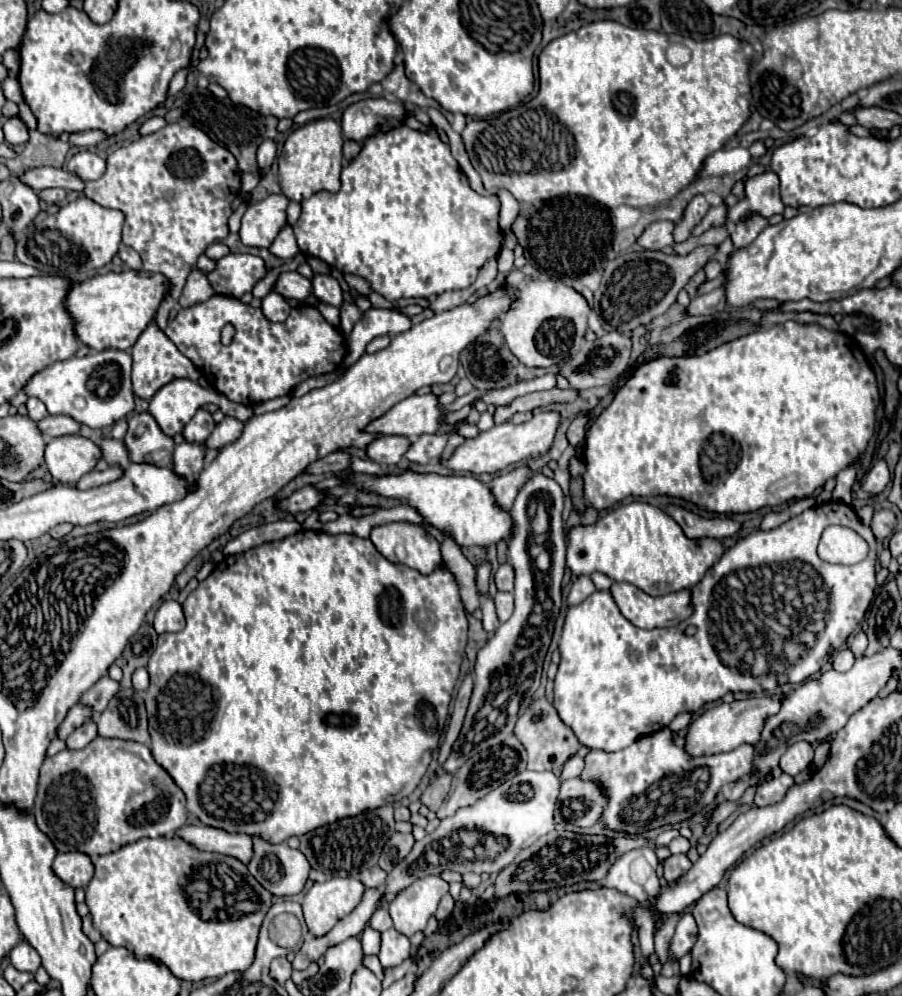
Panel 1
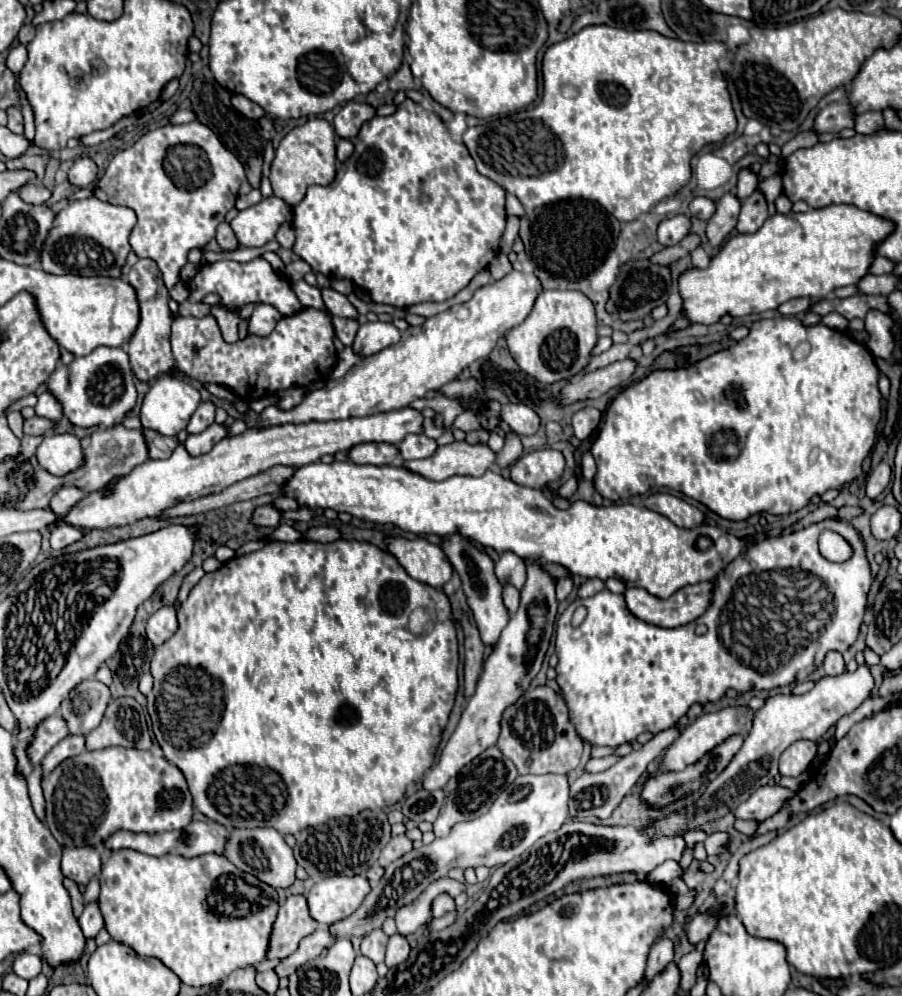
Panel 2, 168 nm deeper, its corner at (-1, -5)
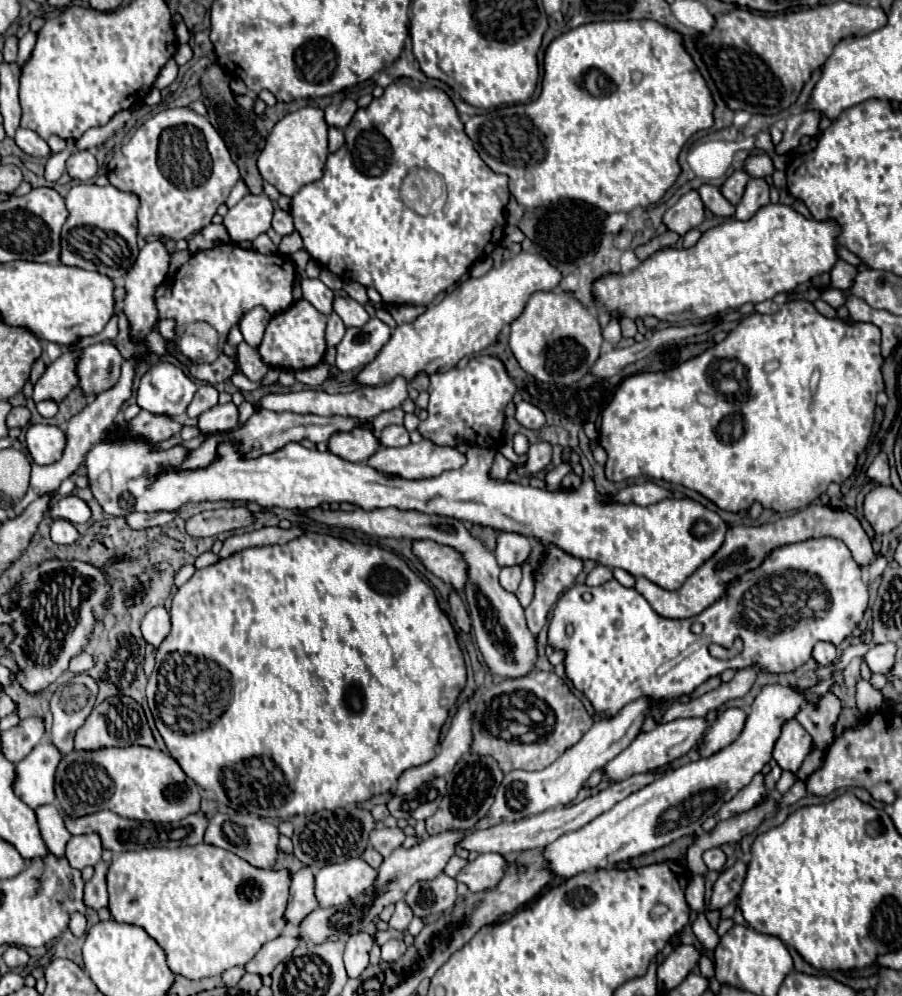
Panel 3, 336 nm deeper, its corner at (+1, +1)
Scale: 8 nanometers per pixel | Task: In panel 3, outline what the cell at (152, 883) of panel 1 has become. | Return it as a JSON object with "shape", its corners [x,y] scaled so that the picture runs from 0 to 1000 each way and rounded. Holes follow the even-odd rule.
{"shape":[[[218,847],[212,851],[161,851],[154,855],[134,855],[125,859],[119,873],[121,916],[127,926],[159,932],[185,958],[187,972],[210,984],[243,980],[258,970],[272,970],[292,948],[312,940],[314,912],[318,910],[323,880],[318,873],[289,873],[265,859]]]}

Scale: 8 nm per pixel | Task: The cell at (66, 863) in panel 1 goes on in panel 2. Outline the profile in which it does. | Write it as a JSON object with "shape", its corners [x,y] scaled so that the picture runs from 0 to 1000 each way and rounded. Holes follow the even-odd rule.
{"shape":[[[105,849],[72,851],[68,863],[70,880],[83,884],[85,888],[96,888],[103,880],[112,876],[112,861]]]}

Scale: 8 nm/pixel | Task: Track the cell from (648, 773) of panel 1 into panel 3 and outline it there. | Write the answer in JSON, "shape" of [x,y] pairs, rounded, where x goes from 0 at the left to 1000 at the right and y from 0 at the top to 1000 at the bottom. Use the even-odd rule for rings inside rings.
{"shape":[[[819,711],[804,713],[795,721],[795,725],[788,727],[784,737],[779,739],[779,743],[777,743],[775,751],[773,751],[775,759],[786,761],[793,755],[802,753],[804,749],[808,749],[819,739],[819,735],[824,733],[824,727],[826,727],[826,715],[824,713],[819,713]]]}

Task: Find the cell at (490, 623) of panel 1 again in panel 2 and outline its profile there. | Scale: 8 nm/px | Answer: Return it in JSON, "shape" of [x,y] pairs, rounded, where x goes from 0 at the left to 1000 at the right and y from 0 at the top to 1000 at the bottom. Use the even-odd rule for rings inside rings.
{"shape":[[[498,536],[491,544],[489,544],[491,554],[496,556],[498,564],[502,566],[502,570],[507,572],[509,580],[511,580],[511,588],[513,588],[513,596],[518,600],[520,612],[524,616],[527,629],[533,637],[533,643],[538,649],[549,649],[551,641],[555,639],[555,633],[562,629],[564,624],[564,612],[558,606],[555,600],[555,586],[549,578],[547,572],[547,562],[542,560],[542,556],[533,554],[531,550],[524,548],[524,544],[520,540],[511,540],[511,536]]]}

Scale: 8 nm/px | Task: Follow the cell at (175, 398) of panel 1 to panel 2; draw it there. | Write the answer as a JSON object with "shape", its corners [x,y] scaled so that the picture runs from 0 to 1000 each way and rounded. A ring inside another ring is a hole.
{"shape":[[[178,378],[174,382],[167,384],[165,388],[165,394],[161,396],[159,400],[159,406],[156,406],[156,426],[159,430],[165,430],[165,432],[174,432],[176,436],[183,436],[183,438],[194,438],[198,436],[198,432],[203,432],[207,428],[207,424],[212,422],[218,406],[221,406],[223,398],[221,398],[221,392],[216,388],[212,388],[210,384],[205,384],[203,380],[196,380],[196,378]]]}

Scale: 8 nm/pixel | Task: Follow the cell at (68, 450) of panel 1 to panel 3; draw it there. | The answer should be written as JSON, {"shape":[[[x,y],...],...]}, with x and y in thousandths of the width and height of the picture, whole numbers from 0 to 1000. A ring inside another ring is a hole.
{"shape":[[[39,426],[30,432],[30,450],[39,466],[59,466],[70,458],[74,448],[72,434],[65,428]]]}

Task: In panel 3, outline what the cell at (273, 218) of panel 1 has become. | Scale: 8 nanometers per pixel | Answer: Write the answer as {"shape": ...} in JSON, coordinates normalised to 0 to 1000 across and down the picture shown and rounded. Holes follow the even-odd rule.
{"shape":[[[274,195],[252,213],[247,225],[258,243],[283,241],[287,235],[300,229],[303,213],[305,207],[296,195]]]}

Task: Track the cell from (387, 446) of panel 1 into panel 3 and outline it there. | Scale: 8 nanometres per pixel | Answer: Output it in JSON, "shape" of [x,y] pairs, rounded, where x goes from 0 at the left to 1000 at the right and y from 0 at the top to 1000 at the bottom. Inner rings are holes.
{"shape":[[[394,430],[394,434],[376,434],[376,438],[367,438],[365,442],[365,454],[387,464],[407,464],[420,450],[420,440],[400,430]]]}

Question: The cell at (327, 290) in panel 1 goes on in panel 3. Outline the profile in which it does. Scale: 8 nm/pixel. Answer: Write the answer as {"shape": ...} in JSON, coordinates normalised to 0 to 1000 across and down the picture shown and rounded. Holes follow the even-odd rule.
{"shape":[[[371,297],[369,311],[378,317],[378,321],[382,323],[382,327],[402,327],[409,321],[409,315],[407,315],[405,307],[400,307],[391,299]]]}

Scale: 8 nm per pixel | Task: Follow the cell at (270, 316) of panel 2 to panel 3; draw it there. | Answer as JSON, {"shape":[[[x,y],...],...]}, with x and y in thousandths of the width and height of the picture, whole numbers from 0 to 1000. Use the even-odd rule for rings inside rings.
{"shape":[[[285,307],[269,317],[269,321],[265,323],[265,329],[276,347],[283,349],[289,345],[289,339],[292,339],[292,333],[294,333],[298,321],[300,321],[300,315],[292,307]]]}

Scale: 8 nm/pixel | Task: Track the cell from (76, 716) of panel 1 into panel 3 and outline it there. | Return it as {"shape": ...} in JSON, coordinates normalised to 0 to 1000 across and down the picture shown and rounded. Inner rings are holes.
{"shape":[[[28,721],[8,735],[1,735],[3,757],[12,765],[23,765],[50,739],[50,727],[45,721]]]}

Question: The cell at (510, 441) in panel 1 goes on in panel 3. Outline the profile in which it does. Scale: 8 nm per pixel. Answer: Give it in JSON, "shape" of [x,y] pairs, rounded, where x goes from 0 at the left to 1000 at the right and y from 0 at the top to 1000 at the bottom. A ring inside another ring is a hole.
{"shape":[[[478,442],[453,446],[447,450],[420,450],[407,462],[416,472],[451,482],[487,478],[493,472],[507,472],[518,464],[516,456],[500,448],[484,448]]]}

